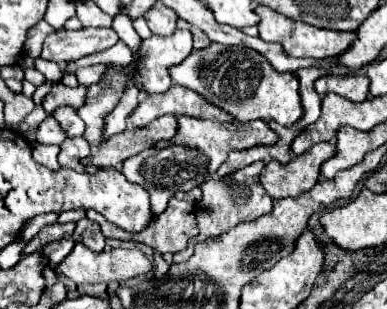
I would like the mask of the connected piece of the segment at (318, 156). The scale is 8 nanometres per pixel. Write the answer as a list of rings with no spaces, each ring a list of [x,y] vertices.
[[[321,142],[309,148],[305,154],[291,158],[289,164],[271,160],[261,172],[261,186],[271,198],[297,196],[317,184],[321,164],[335,156],[335,150],[337,148],[331,142]]]

